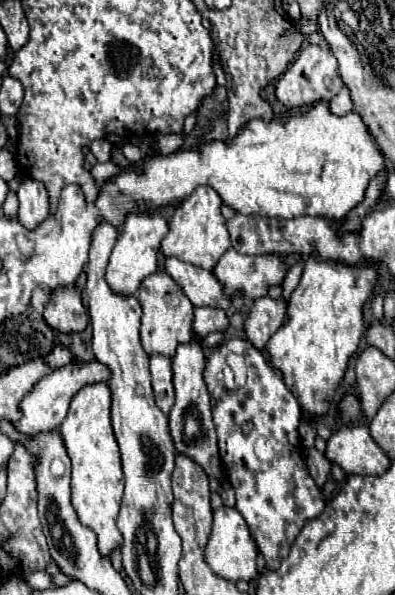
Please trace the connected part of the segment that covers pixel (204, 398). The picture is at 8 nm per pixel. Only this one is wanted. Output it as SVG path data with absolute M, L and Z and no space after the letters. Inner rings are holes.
M179 344L173 356L173 384L175 384L175 406L169 412L169 430L175 442L177 452L191 456L197 464L201 464L211 478L221 476L221 460L217 450L217 436L215 424L211 418L211 396L207 392L207 384L203 380L205 368L205 352L201 346Z

